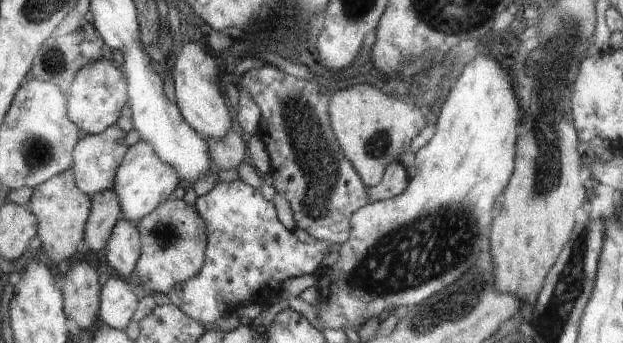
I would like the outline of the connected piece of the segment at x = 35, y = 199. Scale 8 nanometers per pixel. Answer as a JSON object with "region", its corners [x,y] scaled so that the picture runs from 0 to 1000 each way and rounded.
{"region":[[[106,496],[90,507],[79,528],[67,531],[55,548],[45,589],[50,618],[63,638],[63,694],[75,749],[85,764],[98,764],[114,752],[127,729],[127,706],[133,700],[136,647],[143,641],[143,612],[148,609],[143,571],[127,554],[119,528],[119,496]]]}

